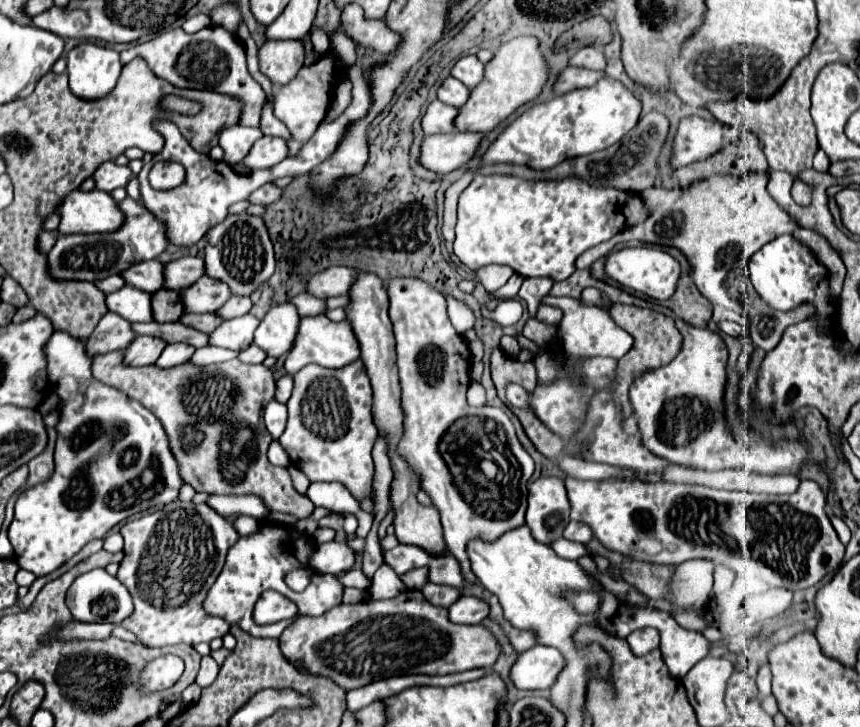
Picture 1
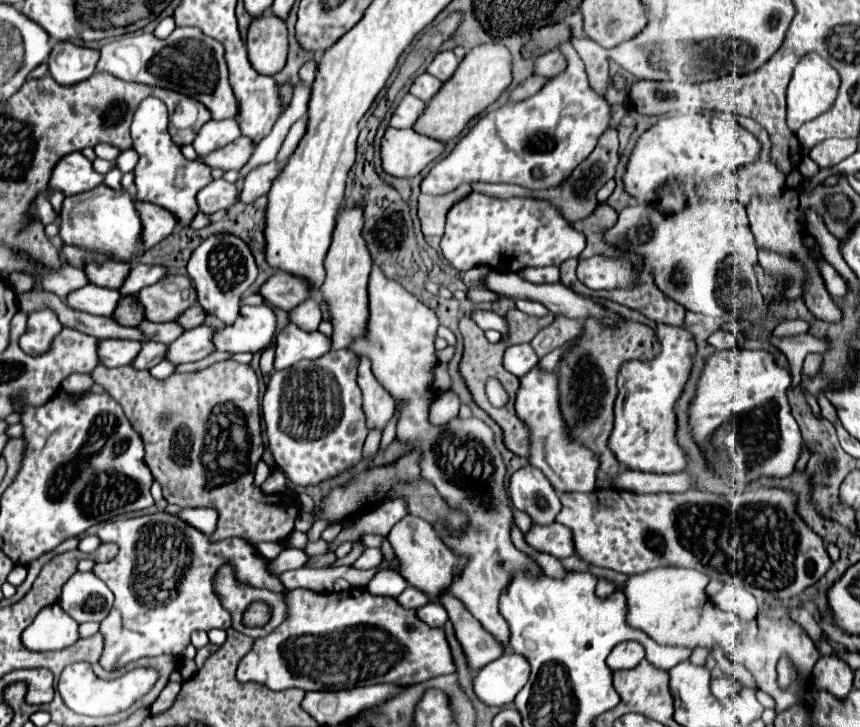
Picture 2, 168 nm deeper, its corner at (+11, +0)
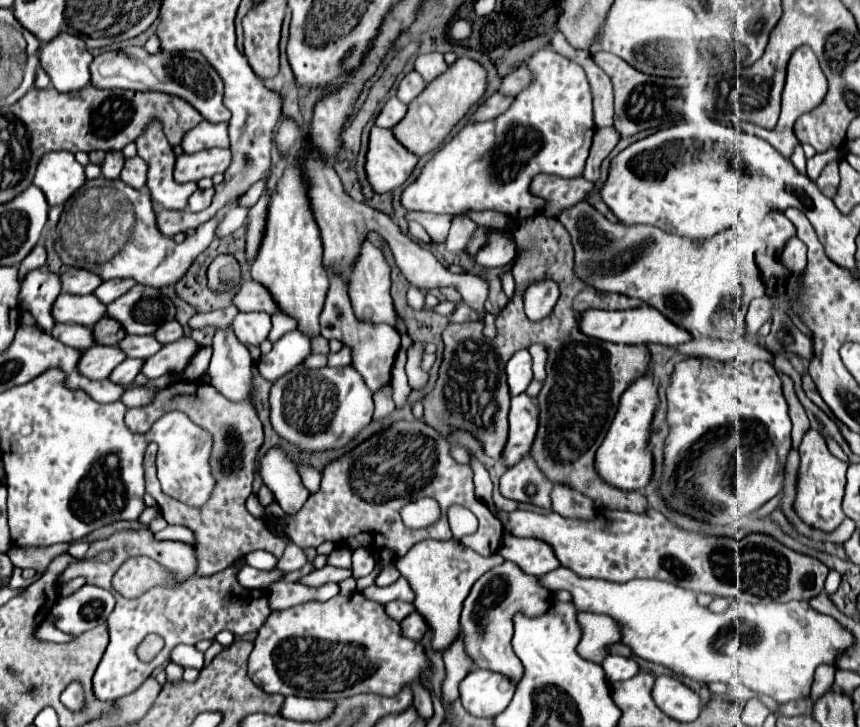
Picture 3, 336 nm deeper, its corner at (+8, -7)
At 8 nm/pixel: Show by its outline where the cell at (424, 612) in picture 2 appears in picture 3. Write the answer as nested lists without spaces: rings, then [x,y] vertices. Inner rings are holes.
[[[413,611],[413,613],[409,613],[409,615],[401,621],[401,631],[403,631],[403,635],[405,635],[407,639],[419,641],[429,629],[427,629],[427,623],[423,621],[423,617],[421,617],[417,611]]]

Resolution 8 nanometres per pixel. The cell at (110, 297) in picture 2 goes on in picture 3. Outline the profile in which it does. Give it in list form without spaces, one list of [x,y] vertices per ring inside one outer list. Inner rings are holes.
[[[61,293],[53,303],[55,323],[77,323],[93,327],[101,315],[105,315],[105,305],[93,295]]]

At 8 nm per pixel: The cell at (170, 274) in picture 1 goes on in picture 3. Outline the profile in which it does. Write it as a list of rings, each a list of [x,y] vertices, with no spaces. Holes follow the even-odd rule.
[[[111,279],[111,281],[103,281],[101,287],[97,287],[97,291],[93,291],[93,295],[97,299],[101,299],[101,303],[111,303],[113,299],[121,297],[125,291],[129,291],[135,285],[135,281],[131,279]]]

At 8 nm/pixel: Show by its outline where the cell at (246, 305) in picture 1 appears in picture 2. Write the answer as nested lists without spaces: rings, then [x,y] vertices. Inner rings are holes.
[[[196,304],[196,306],[188,308],[188,310],[178,318],[178,322],[184,326],[184,330],[190,330],[190,328],[196,328],[196,326],[204,324],[206,316],[208,316],[208,314],[202,312],[202,308],[198,308],[198,304]]]

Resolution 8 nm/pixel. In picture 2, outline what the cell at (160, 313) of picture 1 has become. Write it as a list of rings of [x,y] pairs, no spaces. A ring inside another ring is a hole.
[[[124,296],[114,312],[114,320],[122,326],[138,326],[140,322],[144,322],[142,306],[138,304],[138,300],[134,300],[134,296]]]

